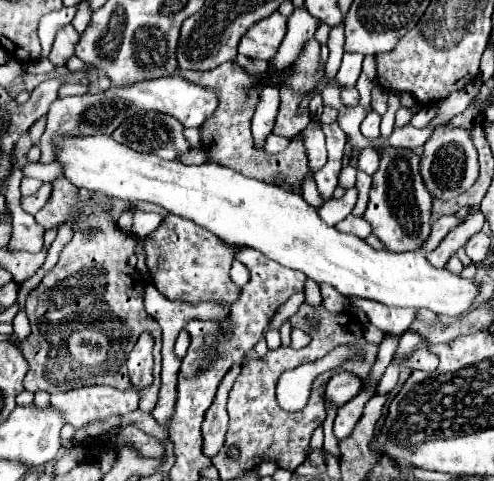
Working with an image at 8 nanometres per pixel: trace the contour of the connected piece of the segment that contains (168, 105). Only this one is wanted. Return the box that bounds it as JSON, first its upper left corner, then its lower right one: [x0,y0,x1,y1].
[39,75,219,163]

